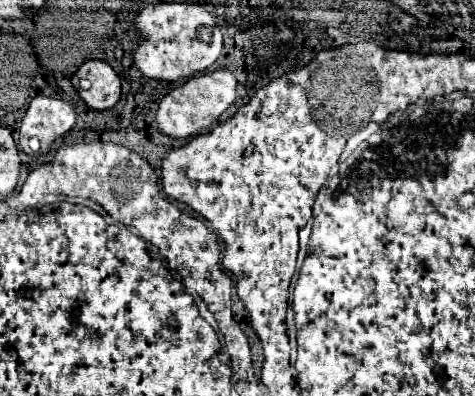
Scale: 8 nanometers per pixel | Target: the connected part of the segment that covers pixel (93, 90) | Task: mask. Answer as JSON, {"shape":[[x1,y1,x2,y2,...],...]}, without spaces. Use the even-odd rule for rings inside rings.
{"shape":[[102,60,84,62,72,76,72,86,94,110,108,110,120,98,120,78,112,66]]}

